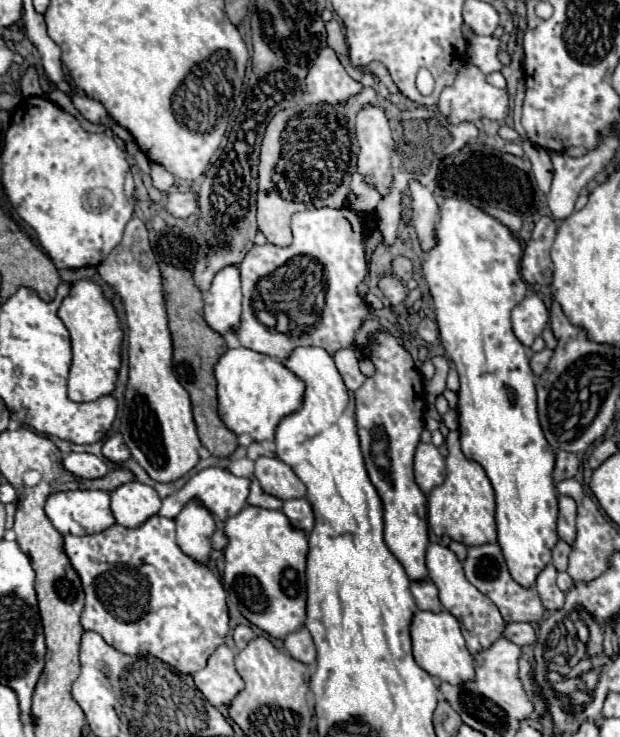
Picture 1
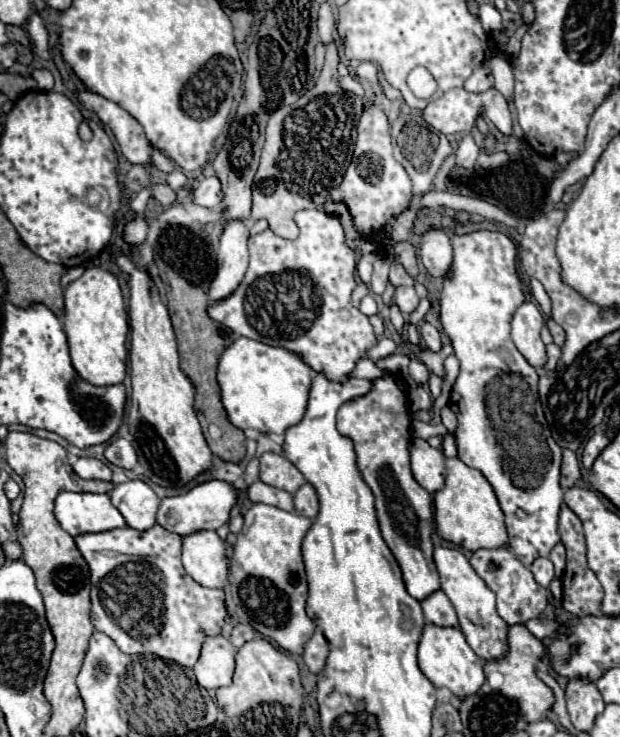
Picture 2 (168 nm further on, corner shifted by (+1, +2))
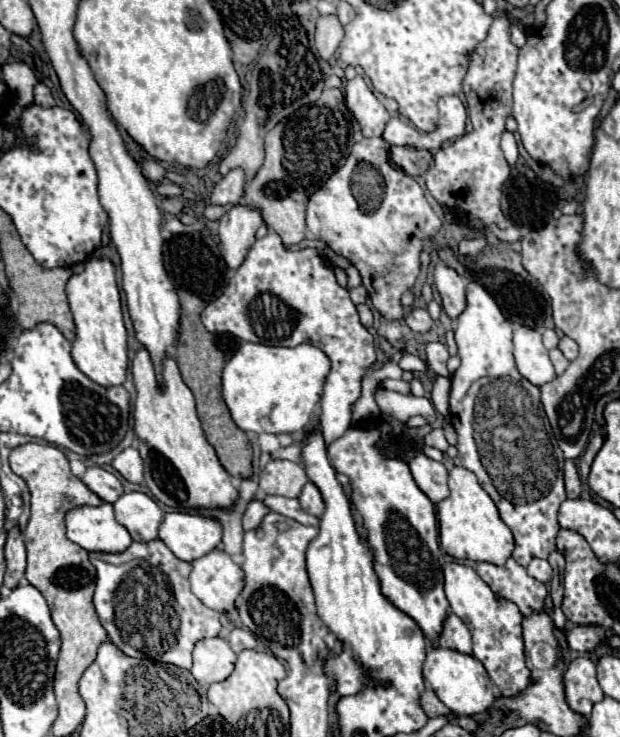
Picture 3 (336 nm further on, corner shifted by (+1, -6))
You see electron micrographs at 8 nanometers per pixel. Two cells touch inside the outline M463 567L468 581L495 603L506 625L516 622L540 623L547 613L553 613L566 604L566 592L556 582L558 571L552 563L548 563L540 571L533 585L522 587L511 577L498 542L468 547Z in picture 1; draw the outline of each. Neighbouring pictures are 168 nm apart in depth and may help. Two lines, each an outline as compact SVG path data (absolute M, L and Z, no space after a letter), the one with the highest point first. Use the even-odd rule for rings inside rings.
M498 542L468 547L468 555L463 558L463 567L468 581L483 595L491 599L492 603L495 603L506 625L516 622L540 623L547 615L536 585L522 587L513 580Z
M548 563L537 575L534 583L548 614L561 609L566 604L566 592L560 589L556 578L558 578L557 569L552 563Z

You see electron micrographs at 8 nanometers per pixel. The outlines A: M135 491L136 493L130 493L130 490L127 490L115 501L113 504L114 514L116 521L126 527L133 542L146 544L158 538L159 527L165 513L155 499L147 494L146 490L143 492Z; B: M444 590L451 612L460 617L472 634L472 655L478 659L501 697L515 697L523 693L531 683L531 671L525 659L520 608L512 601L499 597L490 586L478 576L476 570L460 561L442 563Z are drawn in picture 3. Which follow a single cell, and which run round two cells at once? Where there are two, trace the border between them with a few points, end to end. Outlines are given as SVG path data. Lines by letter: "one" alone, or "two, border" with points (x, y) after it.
A: one
B: one

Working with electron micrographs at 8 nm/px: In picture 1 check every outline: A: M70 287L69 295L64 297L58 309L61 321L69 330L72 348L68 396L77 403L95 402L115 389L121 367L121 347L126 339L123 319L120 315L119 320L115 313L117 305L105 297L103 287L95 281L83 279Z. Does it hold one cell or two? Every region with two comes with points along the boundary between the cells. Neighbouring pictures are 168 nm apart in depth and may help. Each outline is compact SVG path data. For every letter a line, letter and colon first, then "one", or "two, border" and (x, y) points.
A: one

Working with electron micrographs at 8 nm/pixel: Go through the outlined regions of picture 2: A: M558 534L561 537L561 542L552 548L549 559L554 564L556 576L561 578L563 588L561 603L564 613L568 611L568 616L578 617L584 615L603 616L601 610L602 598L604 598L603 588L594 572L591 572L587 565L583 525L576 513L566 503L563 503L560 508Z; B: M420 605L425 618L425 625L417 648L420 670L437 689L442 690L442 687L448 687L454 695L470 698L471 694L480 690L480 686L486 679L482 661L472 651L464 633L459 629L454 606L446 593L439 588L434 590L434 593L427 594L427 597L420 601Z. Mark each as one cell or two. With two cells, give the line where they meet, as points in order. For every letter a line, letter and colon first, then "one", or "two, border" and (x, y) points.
A: two, border (561, 541), (565, 547), (566, 560), (563, 572), (559, 575)
B: two, border (425, 623), (432, 622), (442, 626), (458, 627)

